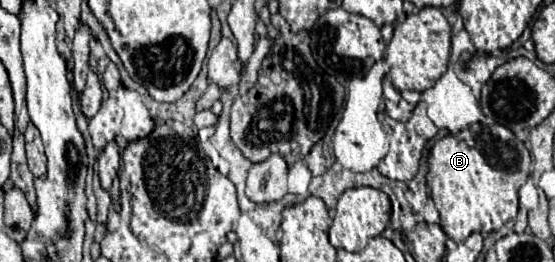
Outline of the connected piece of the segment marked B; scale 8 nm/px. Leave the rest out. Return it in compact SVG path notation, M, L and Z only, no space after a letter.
M473 124L457 134L447 134L431 146L427 162L427 186L439 210L441 228L457 244L465 242L473 232L485 236L515 218L519 206L517 192L531 172L529 150L501 124Z

